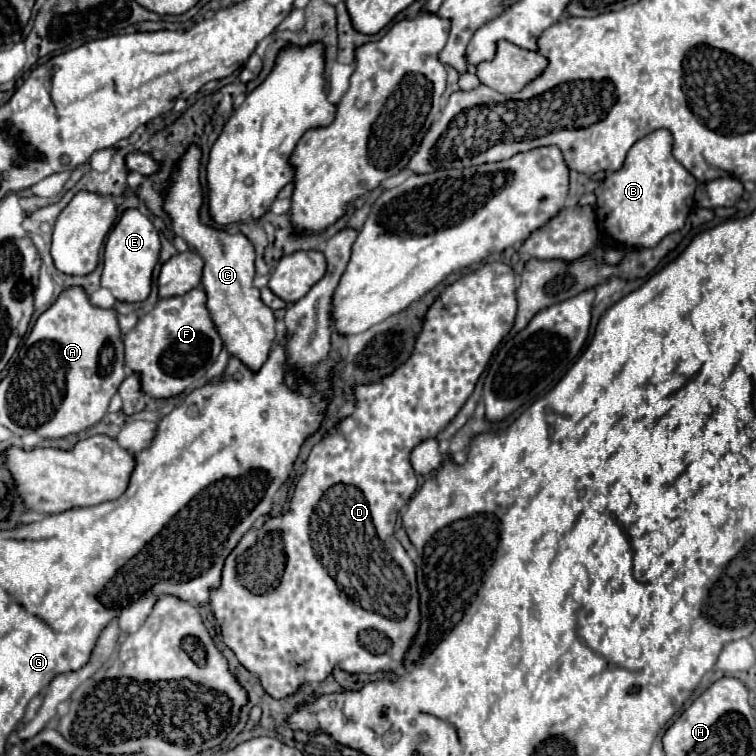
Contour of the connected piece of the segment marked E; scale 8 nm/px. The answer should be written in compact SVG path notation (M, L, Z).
M127 210L121 220L111 230L105 242L105 258L103 258L103 274L101 286L111 290L111 294L119 302L143 302L151 294L153 270L159 262L161 240L153 226L153 222L139 210Z

